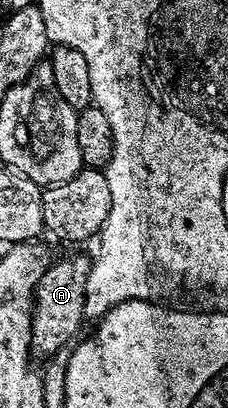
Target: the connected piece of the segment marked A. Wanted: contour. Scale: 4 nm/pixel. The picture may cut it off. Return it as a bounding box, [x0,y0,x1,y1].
[31,255,91,358]

